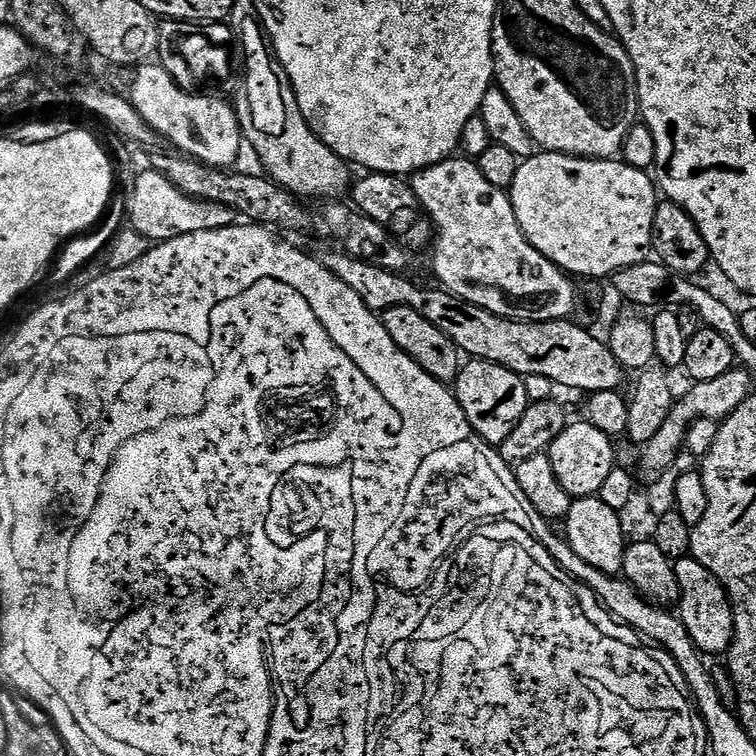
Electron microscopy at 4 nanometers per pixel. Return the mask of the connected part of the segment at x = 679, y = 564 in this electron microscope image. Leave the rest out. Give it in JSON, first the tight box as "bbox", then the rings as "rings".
{"bbox":[674,556,735,656],"rings":[[[685,556],[674,562],[675,578],[678,580],[681,598],[678,602],[678,615],[689,634],[693,647],[706,656],[710,654],[725,655],[732,647],[735,616],[728,592],[718,582],[714,574],[706,566],[691,556]]]}

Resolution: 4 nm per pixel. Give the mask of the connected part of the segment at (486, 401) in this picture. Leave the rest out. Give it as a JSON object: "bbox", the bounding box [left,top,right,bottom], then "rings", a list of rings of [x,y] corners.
{"bbox":[454,359,530,448],"rings":[[[469,359],[460,370],[454,395],[475,432],[492,447],[498,448],[513,434],[530,405],[525,379],[516,372],[488,360]]]}

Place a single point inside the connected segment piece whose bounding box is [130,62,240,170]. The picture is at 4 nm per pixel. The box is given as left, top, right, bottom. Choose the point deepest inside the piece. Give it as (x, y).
(206, 129)

